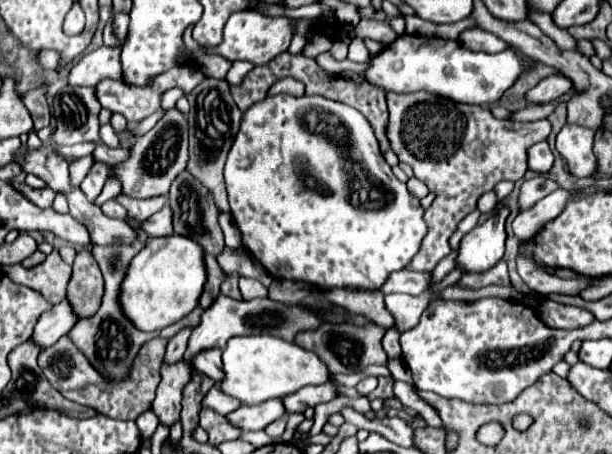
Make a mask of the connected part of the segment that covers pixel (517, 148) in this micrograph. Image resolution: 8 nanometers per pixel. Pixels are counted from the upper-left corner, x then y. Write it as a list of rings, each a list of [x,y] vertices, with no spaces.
[[[388,92],[386,100],[390,112],[388,140],[392,150],[400,162],[412,166],[414,176],[436,194],[432,206],[424,214],[428,234],[420,252],[408,264],[414,272],[432,272],[434,266],[452,252],[450,236],[456,232],[462,218],[476,210],[478,198],[494,190],[494,186],[502,180],[516,182],[524,176],[526,150],[532,144],[546,140],[552,124],[546,118],[512,124],[508,120],[494,118],[488,108],[456,104],[428,92]]]

